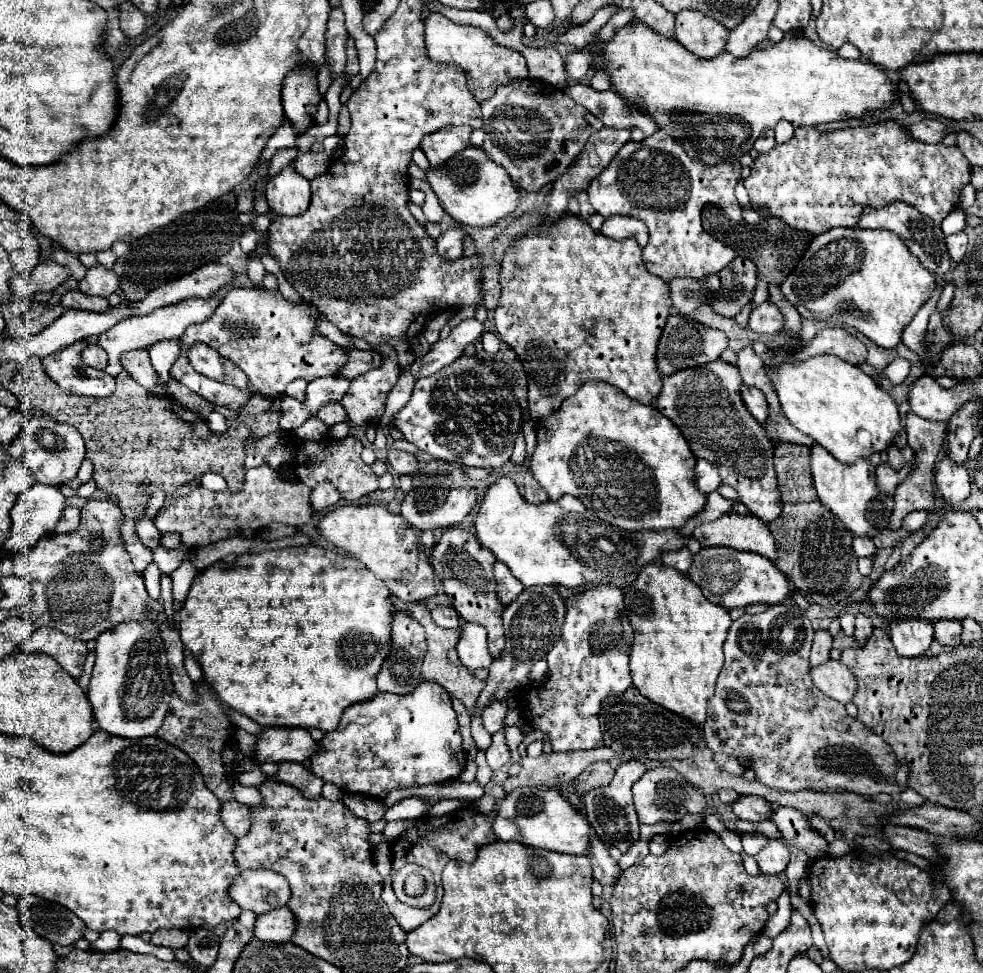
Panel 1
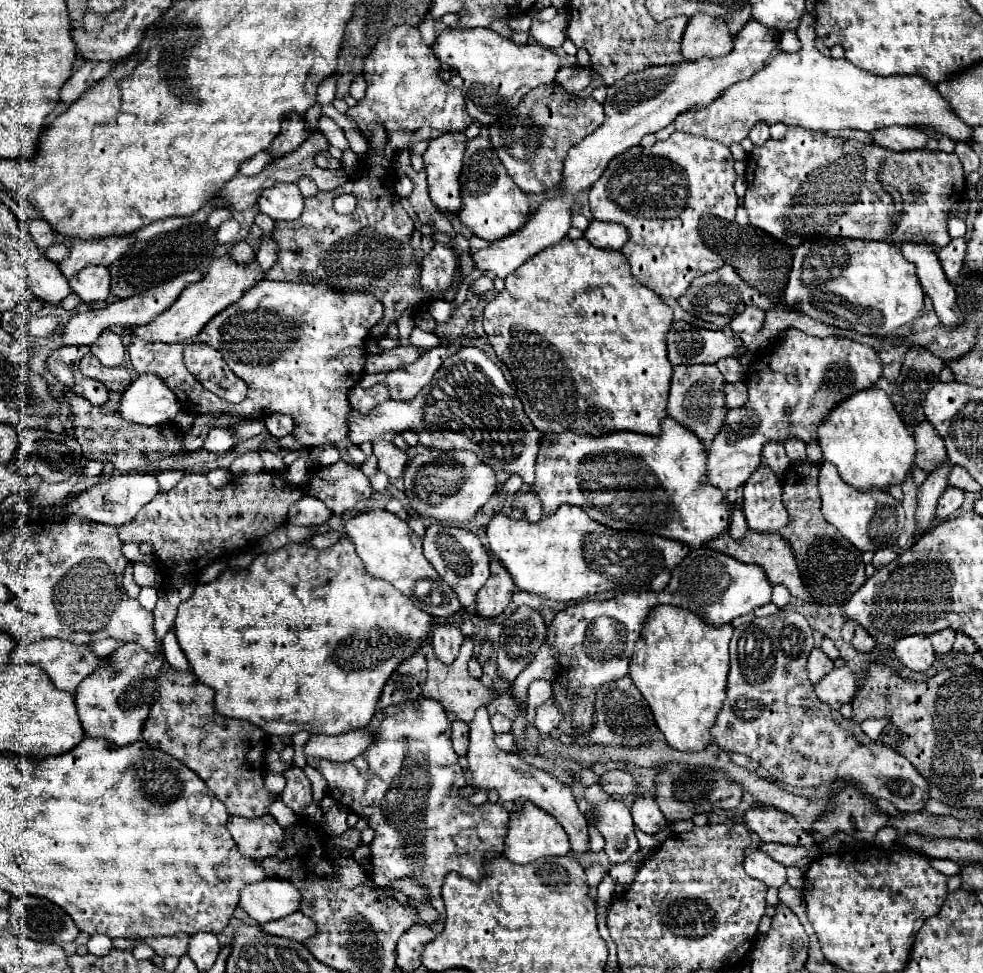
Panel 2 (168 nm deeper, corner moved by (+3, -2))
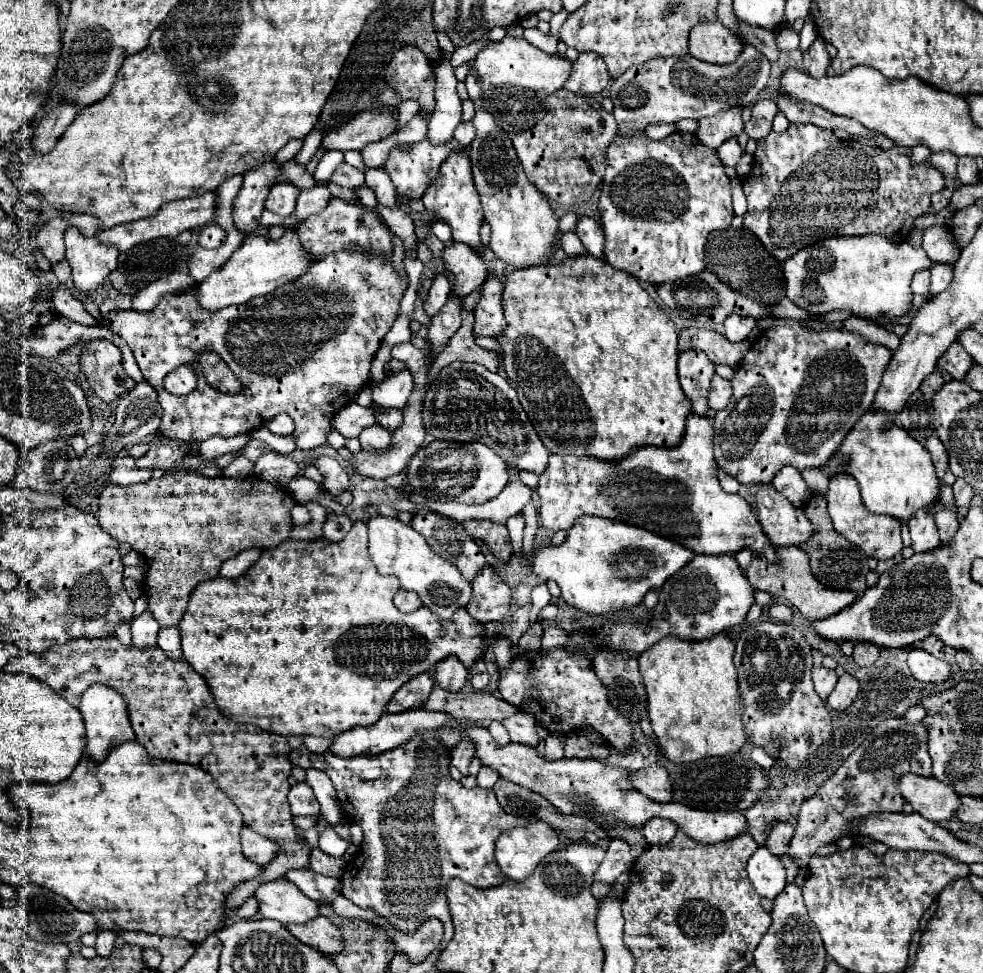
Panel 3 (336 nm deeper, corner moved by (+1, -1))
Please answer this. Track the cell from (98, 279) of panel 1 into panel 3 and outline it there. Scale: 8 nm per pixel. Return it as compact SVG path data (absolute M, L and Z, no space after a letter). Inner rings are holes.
M70 227L64 233L66 261L72 267L74 287L80 293L90 293L100 287L102 279L116 269L118 249L96 241L96 237L84 237L80 229Z

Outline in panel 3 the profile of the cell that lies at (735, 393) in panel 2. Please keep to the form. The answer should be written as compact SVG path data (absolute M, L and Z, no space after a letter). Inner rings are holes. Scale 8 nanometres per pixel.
M714 375L710 381L710 391L708 391L708 407L712 411L724 409L732 397L732 385L730 381Z

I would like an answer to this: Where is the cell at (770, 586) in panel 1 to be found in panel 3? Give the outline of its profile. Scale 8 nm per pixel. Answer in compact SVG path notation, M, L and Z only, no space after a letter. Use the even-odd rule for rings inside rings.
M696 555L686 567L674 573L662 587L654 615L642 623L608 623L592 633L596 645L628 651L638 655L666 635L676 635L686 641L700 641L724 633L746 619L754 603L754 589L744 577L740 565L728 555Z

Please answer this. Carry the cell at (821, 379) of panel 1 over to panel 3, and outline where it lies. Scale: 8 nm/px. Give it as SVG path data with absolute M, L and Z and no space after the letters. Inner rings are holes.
M870 409L860 417L854 429L840 445L840 455L820 467L826 475L842 469L840 461L848 461L848 473L858 481L864 505L876 515L888 515L898 521L908 521L918 509L932 509L940 499L940 479L936 477L930 453L914 441L902 427L886 427L888 415Z

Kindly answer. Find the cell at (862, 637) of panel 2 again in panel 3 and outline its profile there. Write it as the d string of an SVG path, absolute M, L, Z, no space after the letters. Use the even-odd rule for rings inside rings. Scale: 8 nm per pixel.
M858 643L858 645L854 645L854 655L852 657L860 667L868 667L878 659L878 653L880 653L880 647Z

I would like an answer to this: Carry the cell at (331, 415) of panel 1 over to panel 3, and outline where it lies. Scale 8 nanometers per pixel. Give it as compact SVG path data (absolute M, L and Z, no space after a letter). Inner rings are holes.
M350 245L348 249L344 249L344 251L338 251L338 253L330 253L330 255L326 255L324 259L318 259L316 263L312 263L310 265L310 269L304 273L304 275L300 275L298 279L294 279L294 281L290 281L288 285L282 285L280 289L276 289L274 293L268 293L266 297L256 297L256 299L252 299L252 301L248 301L248 305L234 305L232 309L228 307L228 309L222 309L220 313L204 313L204 309L200 309L200 305L196 305L196 295L192 295L196 289L188 289L188 295L184 293L176 293L176 297L164 297L164 301L160 301L160 305L156 305L156 309L152 309L152 313L136 313L134 309L132 311L118 311L118 313L110 313L110 315L106 315L106 317L102 317L100 319L100 323L102 325L106 325L110 331L114 331L116 335L120 335L128 345L130 345L130 349L134 351L134 357L136 357L136 363L138 363L138 367L140 367L140 371L144 373L144 377L146 377L146 381L156 389L156 393L158 393L158 397L160 397L160 405L162 405L162 421L160 421L160 429L158 429L158 433L160 435L164 435L164 437L170 437L170 439L176 439L176 441L186 441L186 443L190 443L190 441L204 441L204 439L208 439L208 437L214 437L214 435L220 435L220 437L236 437L236 433L250 433L250 431L254 431L254 429L258 429L258 427L262 427L266 421L270 421L272 419L272 415L278 415L280 411L282 413L288 413L292 419L294 419L294 423L296 423L296 431L294 431L294 437L296 437L296 445L298 445L298 449L316 449L318 445L322 445L322 443L326 443L326 433L328 433L328 429L332 427L332 417L334 417L334 413L344 405L344 401L354 401L356 399L356 395L360 393L360 389L364 389L368 383L370 383L370 363L372 363L372 359L374 359L374 355L376 355L376 351L380 349L380 343L382 343L382 339L386 337L386 333L390 331L390 327L394 325L394 321L396 321L396 317L400 315L400 301L402 301L402 297L404 297L404 293L406 293L406 289L408 289L408 275L406 273L400 273L400 271L396 271L394 269L394 265L392 263L386 263L380 255L370 255L370 253L364 253L364 249L360 249L358 245ZM202 351L214 351L214 353L218 353L220 357L222 357L222 361L232 369L232 373L238 377L238 381L242 383L242 389L238 391L238 393L220 393L218 389L214 389L212 385L208 385L208 381L204 379L204 375L200 373L200 369L196 369L198 367L198 357L200 357L200 353ZM178 365L192 365L194 369L196 369L196 373L198 373L198 387L192 391L192 393L188 393L188 395L182 395L182 397L178 397L178 395L172 395L172 393L168 393L164 387L162 387L162 379L170 373L170 371L174 371Z

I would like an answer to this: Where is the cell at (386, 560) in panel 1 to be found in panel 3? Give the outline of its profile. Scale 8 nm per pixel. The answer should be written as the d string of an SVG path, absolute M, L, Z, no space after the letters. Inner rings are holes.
M384 515L370 517L366 525L370 531L368 551L378 571L382 575L396 575L400 579L400 585L406 591L414 591L420 597L420 601L428 609L432 609L432 613L436 613L442 619L448 619L456 613L456 609L466 607L470 603L472 583L464 581L456 565L438 557L424 541L424 537L416 533L410 525L400 523L396 517L384 517Z

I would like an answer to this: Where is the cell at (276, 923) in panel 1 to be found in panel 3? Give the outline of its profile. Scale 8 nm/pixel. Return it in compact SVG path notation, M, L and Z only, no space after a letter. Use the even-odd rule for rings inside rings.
M322 915L304 925L288 925L288 931L304 945L310 945L326 955L338 955L344 949L344 939L338 925Z

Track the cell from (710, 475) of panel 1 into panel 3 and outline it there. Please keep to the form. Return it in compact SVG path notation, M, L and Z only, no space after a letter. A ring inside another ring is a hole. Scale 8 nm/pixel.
M780 319L776 321L772 327L768 327L754 343L752 349L744 355L744 361L740 361L740 365L736 367L736 373L732 377L732 401L728 403L726 409L716 411L714 413L714 427L716 427L716 435L714 435L714 457L720 469L724 469L728 475L732 475L734 479L738 479L742 485L762 485L762 483L772 483L774 475L790 465L796 467L798 471L804 469L814 469L824 465L824 461L828 461L828 457L832 457L836 453L836 449L840 447L840 441L844 439L844 433L848 433L848 429L852 429L856 425L856 421L862 417L864 411L872 409L874 403L874 395L876 389L880 385L884 367L888 365L892 357L892 351L886 349L884 345L878 343L870 343L868 339L864 339L862 335L854 333L854 331L846 331L846 329L822 329L822 331L814 331L806 325L802 325L800 321L792 321L792 319Z

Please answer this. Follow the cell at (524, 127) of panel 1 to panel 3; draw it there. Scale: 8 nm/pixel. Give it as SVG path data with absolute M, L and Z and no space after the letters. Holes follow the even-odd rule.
M560 89L546 99L548 113L532 129L518 133L512 143L526 177L540 193L560 205L580 205L600 187L606 169L606 149L616 137L616 119L590 95Z

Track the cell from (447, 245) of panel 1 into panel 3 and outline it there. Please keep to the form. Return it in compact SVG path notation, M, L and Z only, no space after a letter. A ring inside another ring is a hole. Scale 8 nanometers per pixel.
M436 275L432 279L432 287L428 291L428 299L424 301L424 311L426 311L428 317L434 317L442 309L442 305L448 299L448 293L450 293L448 279L444 275Z

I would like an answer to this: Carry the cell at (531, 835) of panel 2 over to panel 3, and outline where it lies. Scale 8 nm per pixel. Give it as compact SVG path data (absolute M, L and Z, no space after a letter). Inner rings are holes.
M544 821L528 827L514 827L498 837L494 853L496 863L504 877L520 883L532 875L536 865L552 853L558 843L558 835Z

